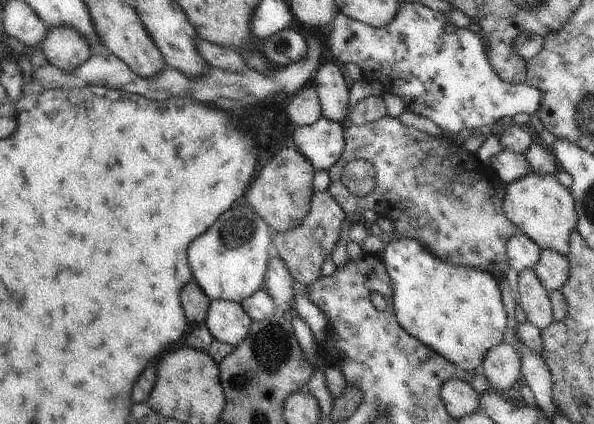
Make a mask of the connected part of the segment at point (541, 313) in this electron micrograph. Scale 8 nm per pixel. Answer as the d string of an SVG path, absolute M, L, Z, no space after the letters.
M527 268L519 273L518 290L516 299L527 321L537 326L541 331L548 328L554 322L550 294L540 284L534 269Z

